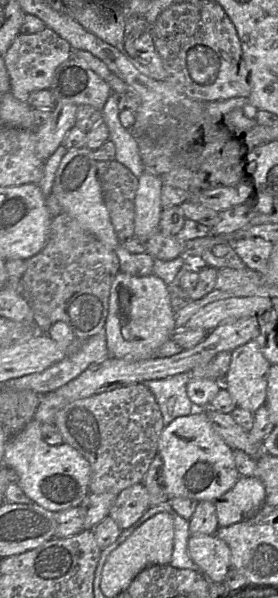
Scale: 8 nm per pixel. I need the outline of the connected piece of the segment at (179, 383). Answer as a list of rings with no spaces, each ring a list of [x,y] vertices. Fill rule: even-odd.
[[[187,372],[142,383],[153,393],[165,426],[178,417],[187,416],[199,410],[190,401],[186,391],[191,377],[191,372]]]

